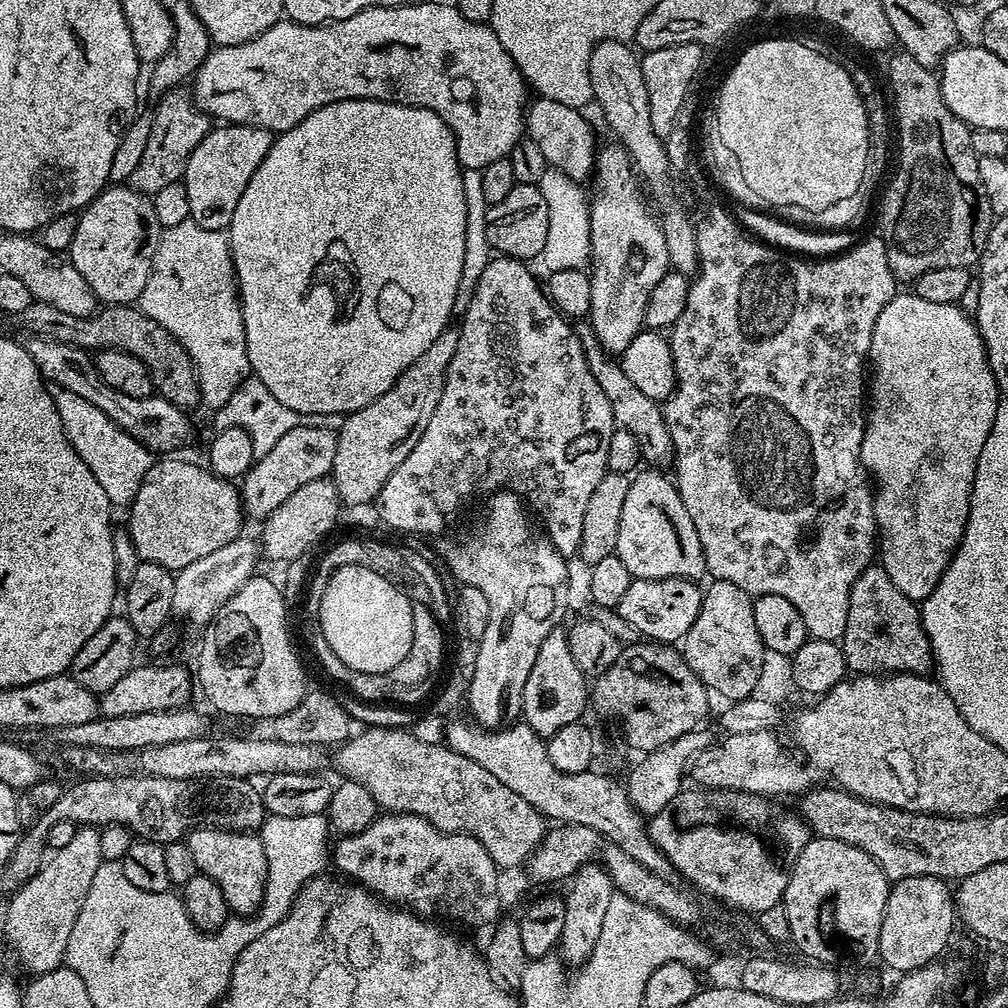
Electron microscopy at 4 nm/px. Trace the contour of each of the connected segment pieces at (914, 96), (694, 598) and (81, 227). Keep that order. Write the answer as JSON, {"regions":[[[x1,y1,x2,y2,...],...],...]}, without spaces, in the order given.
{"regions":[[[903,50,893,51,888,58,888,84,892,87,890,104,894,109,895,131,897,133,900,131,900,165,896,168,896,177,889,182,888,189,885,190,884,197,880,200,881,228,878,229,878,232,886,246,886,254,890,258,890,270,896,275,897,281,904,282,904,280,908,280,908,282,915,282,919,276,926,274,926,270,938,270,938,266,962,266,963,268,971,269,973,266,979,265,980,255,984,252,988,235,994,223,990,202,986,199,985,188,982,187,982,177,978,175,980,157,974,154,974,146,970,146,972,129,967,124,962,123,952,113,950,106,946,106,946,102,942,98,939,75,933,69,922,66,909,52]],[[682,578,633,579,630,590,626,590,626,594,622,597,622,602,618,602,615,612,626,622,630,622,630,625,634,626,634,630,640,632,645,641,672,646,683,641,690,626,694,626,694,618,698,618,698,610,702,606,703,597,701,585,695,580,683,580]],[[109,186,89,202,87,208,79,213,78,219,80,221,72,232,72,245,68,248,67,259,78,270,78,274,86,278,86,286,90,286,97,301,105,305,135,305,146,286,146,278,150,278,162,231,151,199,131,186]]]}

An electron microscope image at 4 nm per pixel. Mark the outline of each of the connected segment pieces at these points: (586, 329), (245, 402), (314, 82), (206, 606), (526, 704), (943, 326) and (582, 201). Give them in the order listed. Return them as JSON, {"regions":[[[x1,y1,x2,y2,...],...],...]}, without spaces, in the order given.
{"regions":[[[581,323,578,335,584,357,590,366,590,374,594,374,594,382,602,386,602,394,606,394,606,399,610,402,610,410,614,410,617,425,623,426,626,430,630,430,630,434,634,434,634,438,638,441,640,455,647,463,648,460,652,463,649,465,664,466,660,464,669,463,672,460,672,439,670,430,666,426,663,407,654,398,642,394,642,390,638,390,638,386,634,386,630,378,626,378,619,359,605,352,594,334,591,323]],[[249,375,240,384,238,390,230,396,230,401,226,402,215,411,214,420,217,429,240,428,246,430,251,436,253,457,260,459,266,456,271,449,287,433,297,429,298,426,317,427,318,429,330,430,337,433,346,420,346,414,302,414,300,411,291,410,285,406,278,398,274,397,262,380,254,375]],[[406,2,397,8,367,8,358,14,354,14,345,20,335,20,332,24,295,24,287,18,281,18,270,30,258,34,245,44,234,46,213,47,205,62,194,75,196,85,190,88,194,103,201,112,205,112,209,118,224,124,245,124,246,126,258,126,273,134,279,134,298,126,314,110,322,106,330,106,330,102,342,102,343,100,393,100,396,104,409,104,415,108,425,108,450,126,450,130,456,139,456,157,460,160,461,169,485,168,490,162,498,162,505,159,512,152,512,147,525,135,524,114,526,105,530,100,530,89,523,74,518,70,514,58,506,54,506,46,498,42,494,30,488,24,470,22,470,18,462,18,455,3,448,4,412,4]],[[241,534,234,542,226,542,226,546,206,554,206,558,198,558,198,562,190,562,190,566,175,573,173,613,192,624,211,624,220,607,245,582,257,575,256,563,262,560,262,548,255,539,252,540,247,540,247,535]],[[564,630,551,632,538,649,538,658,534,658,534,667,530,669,530,678,526,678,526,686,522,694,523,723,530,726,542,737,553,736,562,730,562,726,570,726,581,719,580,716,590,704,590,684,582,670,578,670,578,662,574,662,574,654,570,654,568,633]],[[897,294,892,301,878,314,878,322,874,322,874,338,870,338,870,350,867,359,870,361,870,372,876,377,870,380,870,407,866,412,864,437,860,457,871,479,874,481,874,514,876,515,876,531,878,533,878,560,883,564,886,574,890,574,890,582,906,594,906,598,923,602,942,578,952,556,960,544,962,534,966,530,972,483,978,466,978,454,982,454,982,446,986,446,986,438,990,438,990,426,994,426,996,405,1000,403,1000,387,996,385,994,374,990,370,988,355,976,328,975,319,963,312,960,304,943,304,942,302,926,302,926,298,918,298,914,294]],[[549,168,542,174,542,182,538,186,542,190,542,198,546,198,546,207,550,210,550,227,546,234,546,246,542,253,545,269,574,270,587,269,592,259,590,246,590,203,589,193,584,193,585,185,579,180,572,180,556,168]]]}

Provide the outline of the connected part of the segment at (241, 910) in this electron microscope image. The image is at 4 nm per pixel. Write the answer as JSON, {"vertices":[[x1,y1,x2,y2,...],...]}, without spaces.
{"vertices":[[201,826,188,833,186,843,194,856,197,872,218,882,222,889,222,898,226,898,229,909,235,915,250,916,260,909,266,890,268,859,259,835]]}

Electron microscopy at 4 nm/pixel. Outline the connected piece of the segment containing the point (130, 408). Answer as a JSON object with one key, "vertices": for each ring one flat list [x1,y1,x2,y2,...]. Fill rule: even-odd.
{"vertices":[[28,336,26,347,34,366,38,366,40,375,48,384,57,384,60,388,78,394,78,398,86,398,102,410,126,434,130,434,140,444,156,454,172,454,188,440,192,432,192,424,188,421,189,413,183,408,174,406,166,397,153,394,146,398,130,398,130,394,122,394,122,390,114,390,114,386,106,386,98,374,93,357,78,346,66,346,64,342,54,342,50,338]]}

